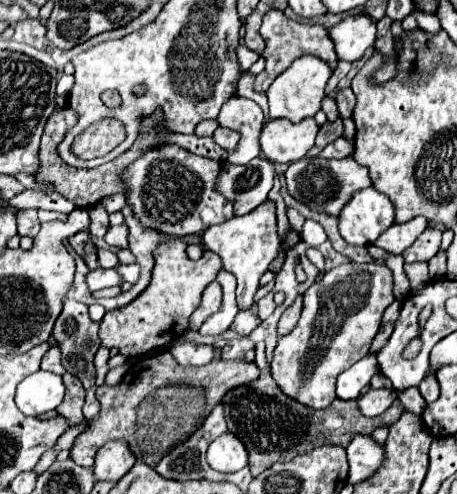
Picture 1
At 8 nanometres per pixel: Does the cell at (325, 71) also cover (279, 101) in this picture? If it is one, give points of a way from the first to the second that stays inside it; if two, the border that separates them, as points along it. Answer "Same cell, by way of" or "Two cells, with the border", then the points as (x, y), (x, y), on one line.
Same cell, by way of (304, 86), (279, 100)

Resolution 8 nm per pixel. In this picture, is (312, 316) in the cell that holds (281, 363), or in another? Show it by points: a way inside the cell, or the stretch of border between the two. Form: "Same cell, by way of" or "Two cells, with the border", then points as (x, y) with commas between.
Same cell, by way of (303, 344)

